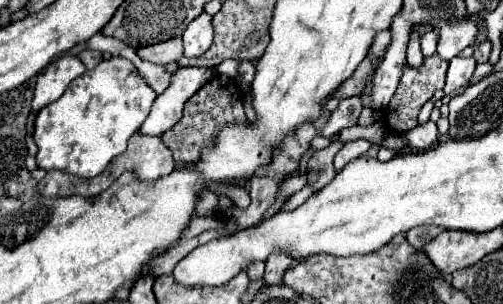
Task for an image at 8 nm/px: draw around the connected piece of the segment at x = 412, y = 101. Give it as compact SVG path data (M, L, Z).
M430 56L430 58L424 58L422 66L420 68L410 68L410 66L404 66L402 70L402 76L400 76L400 84L398 84L398 90L396 94L392 96L390 104L384 108L382 112L382 120L388 128L396 130L396 132L406 132L406 130L412 130L416 128L416 116L420 112L420 108L432 98L432 94L436 90L442 90L444 88L444 74L446 74L446 62L440 58L440 56Z

